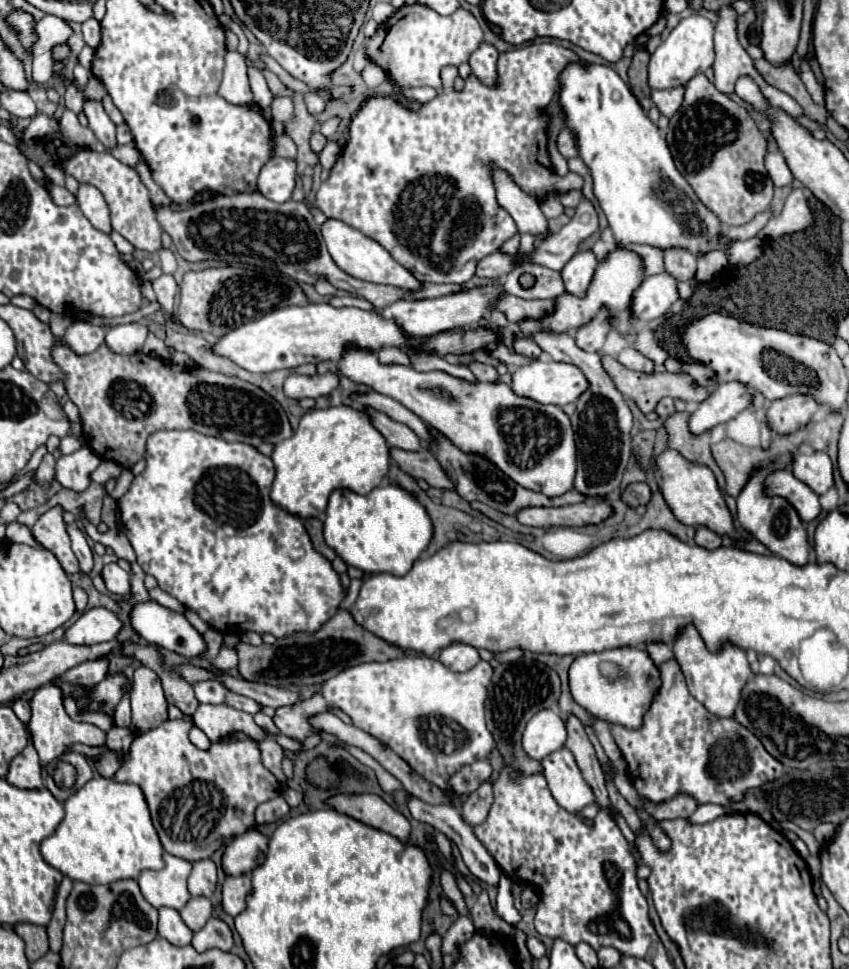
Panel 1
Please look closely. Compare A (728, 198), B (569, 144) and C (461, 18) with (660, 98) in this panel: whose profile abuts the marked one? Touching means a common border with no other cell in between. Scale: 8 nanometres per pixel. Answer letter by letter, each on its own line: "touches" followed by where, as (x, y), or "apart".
A: touches (681, 103)
B: apart
C: apart

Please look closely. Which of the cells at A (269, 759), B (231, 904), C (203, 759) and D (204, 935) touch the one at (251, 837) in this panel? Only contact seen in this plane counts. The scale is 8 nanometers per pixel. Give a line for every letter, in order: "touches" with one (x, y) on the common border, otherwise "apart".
A: apart
B: touches (239, 874)
C: touches (238, 835)
D: apart

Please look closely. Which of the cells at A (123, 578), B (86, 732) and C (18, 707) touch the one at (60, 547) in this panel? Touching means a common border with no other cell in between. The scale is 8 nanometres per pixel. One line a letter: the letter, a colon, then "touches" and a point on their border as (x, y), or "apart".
A: apart
B: apart
C: apart

